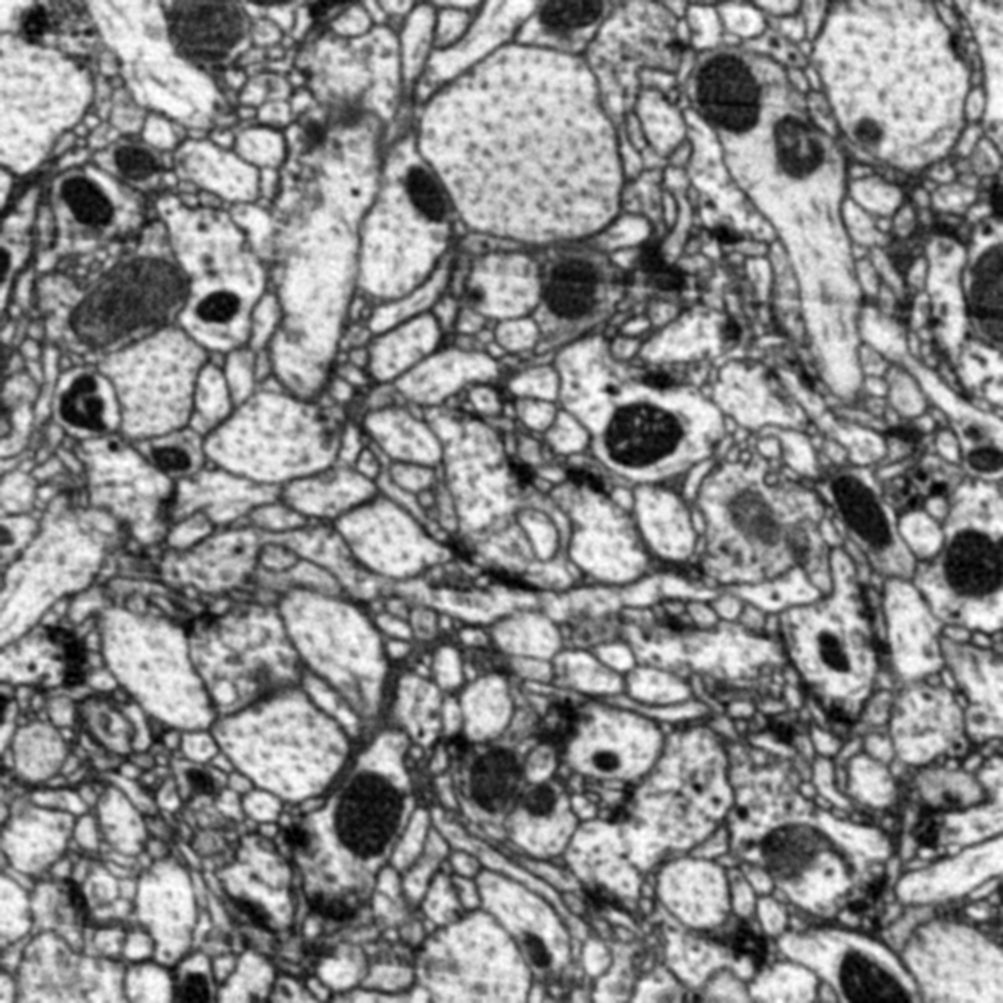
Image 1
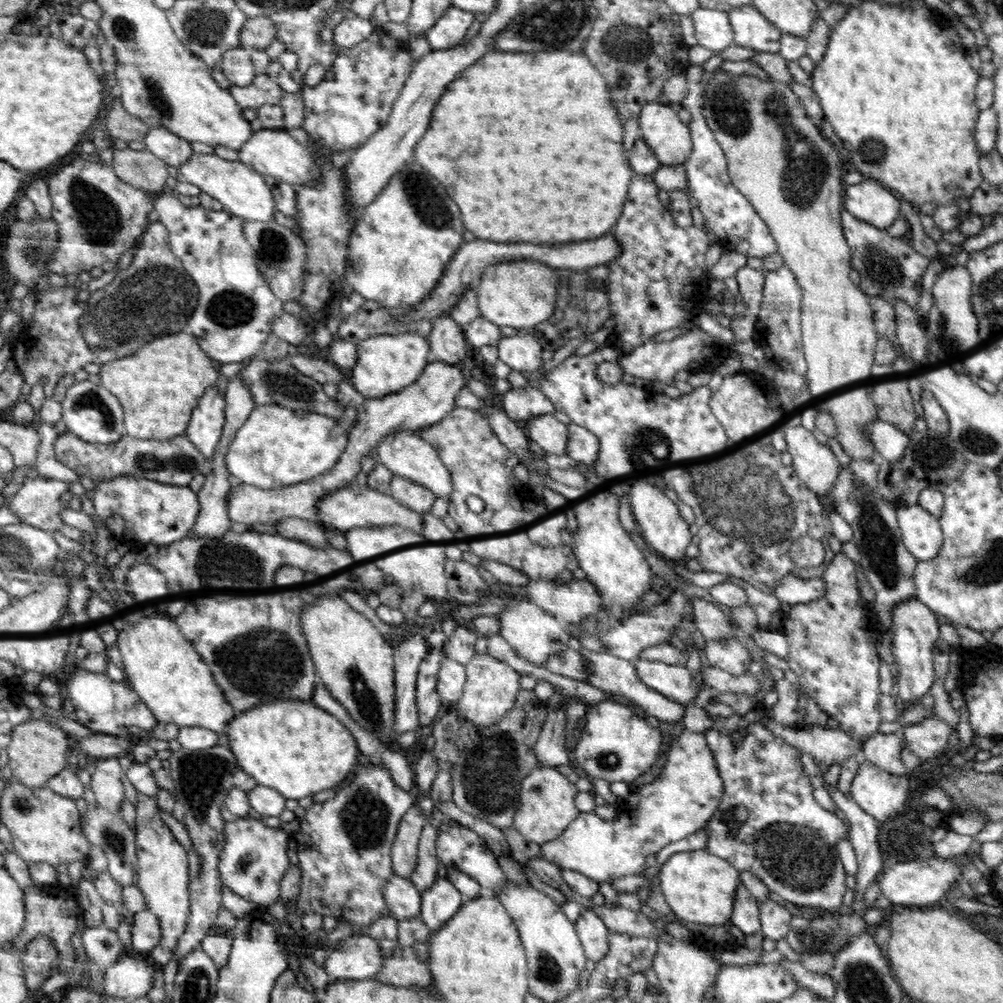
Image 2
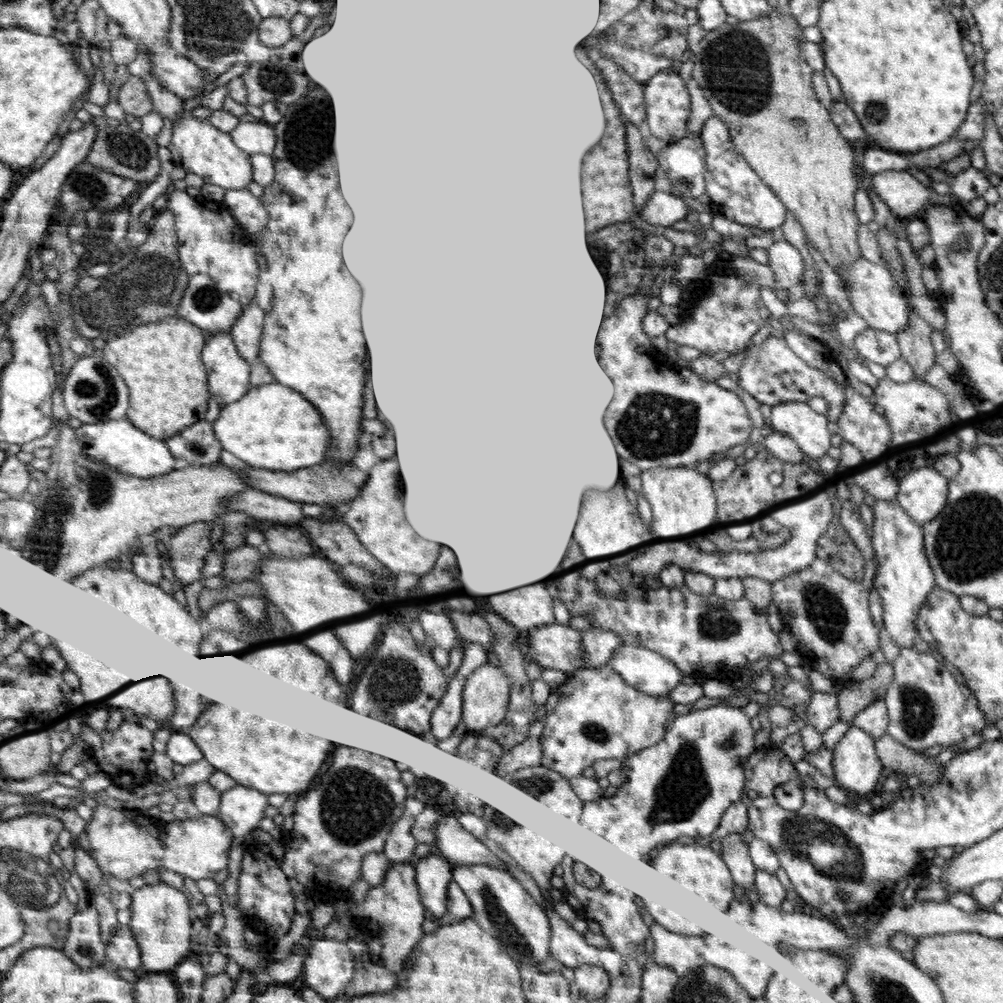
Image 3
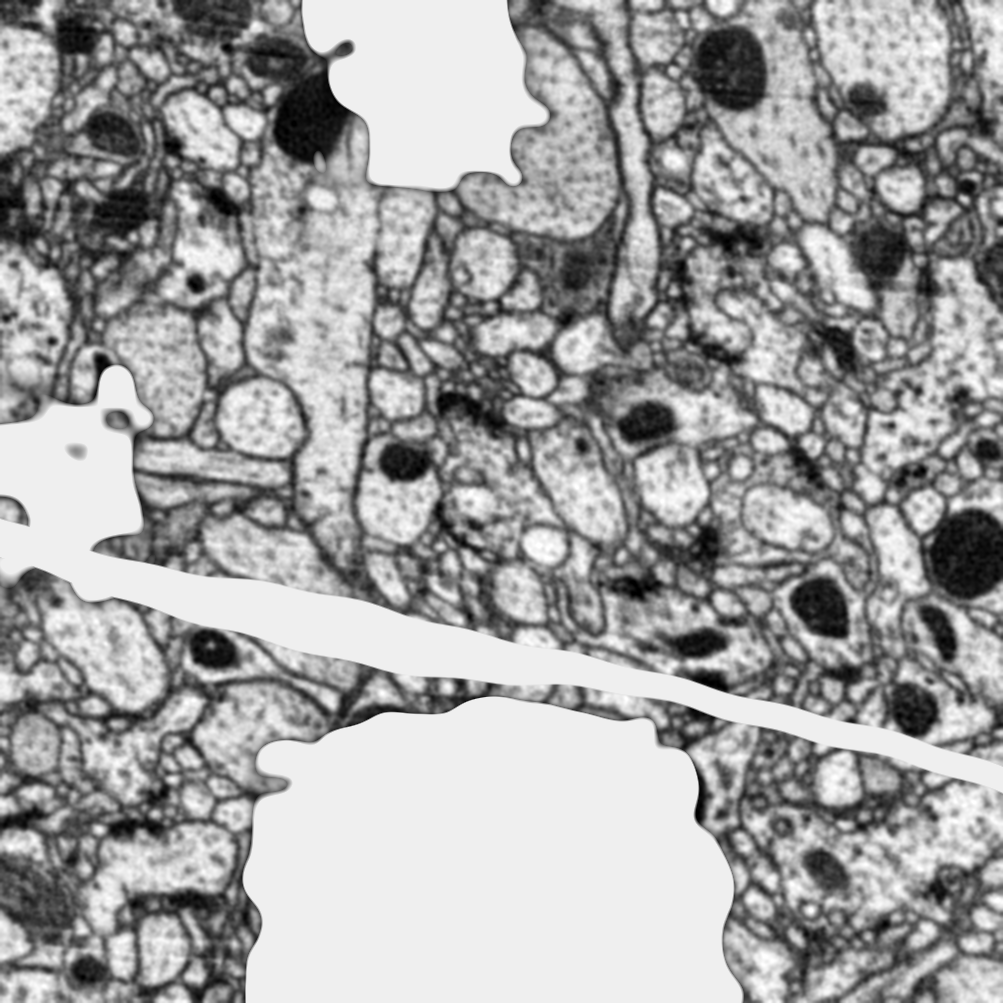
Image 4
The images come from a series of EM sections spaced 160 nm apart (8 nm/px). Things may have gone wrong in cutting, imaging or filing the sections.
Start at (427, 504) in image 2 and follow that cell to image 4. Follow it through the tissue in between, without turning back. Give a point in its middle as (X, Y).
(423, 430)

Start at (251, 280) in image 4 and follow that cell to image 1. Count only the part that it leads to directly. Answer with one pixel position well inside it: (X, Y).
(239, 367)

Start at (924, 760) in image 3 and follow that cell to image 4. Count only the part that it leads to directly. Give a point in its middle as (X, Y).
(880, 778)

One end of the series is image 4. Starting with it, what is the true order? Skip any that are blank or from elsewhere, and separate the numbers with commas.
4, 3, 1, 2

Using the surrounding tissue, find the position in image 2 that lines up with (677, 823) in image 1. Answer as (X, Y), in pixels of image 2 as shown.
(675, 818)

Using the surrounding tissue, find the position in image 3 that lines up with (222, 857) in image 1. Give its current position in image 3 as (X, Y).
(214, 860)

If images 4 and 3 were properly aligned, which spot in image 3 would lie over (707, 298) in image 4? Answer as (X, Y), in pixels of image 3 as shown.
(717, 300)

